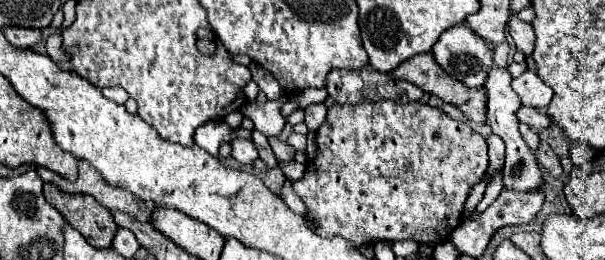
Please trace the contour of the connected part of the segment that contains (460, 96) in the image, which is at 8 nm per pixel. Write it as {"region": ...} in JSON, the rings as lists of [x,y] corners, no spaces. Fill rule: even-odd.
{"region":[[[423,53],[423,55],[415,55],[411,59],[407,59],[403,65],[399,65],[395,69],[395,73],[391,73],[395,79],[407,79],[409,83],[417,85],[419,89],[423,89],[429,95],[437,95],[439,99],[443,99],[445,103],[451,103],[455,107],[459,107],[463,111],[463,115],[473,121],[473,123],[485,123],[487,121],[487,93],[485,89],[469,89],[463,83],[459,83],[457,79],[449,77],[433,59],[431,53]]]}

